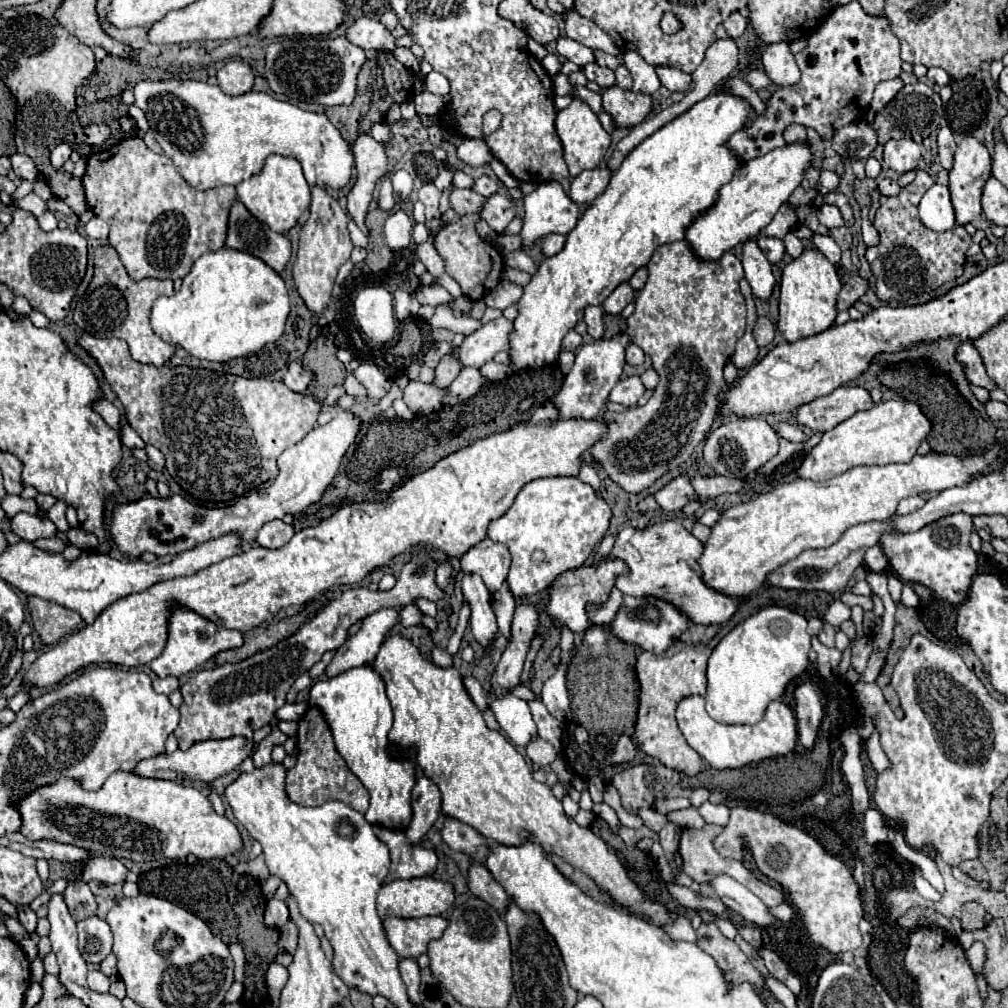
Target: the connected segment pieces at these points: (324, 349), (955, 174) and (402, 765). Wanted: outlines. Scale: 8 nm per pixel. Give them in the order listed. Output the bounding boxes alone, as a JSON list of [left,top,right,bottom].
[[302,336,346,400],[950,134,992,224],[310,666,416,830]]

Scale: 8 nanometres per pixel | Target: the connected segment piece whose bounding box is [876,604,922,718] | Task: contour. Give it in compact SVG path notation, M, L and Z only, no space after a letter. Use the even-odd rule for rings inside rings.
M898 604L898 610L896 610L896 628L894 628L894 640L892 640L892 646L888 650L888 658L886 658L886 664L880 672L880 676L876 678L876 684L882 688L884 692L884 698L888 700L888 704L892 706L894 714L898 718L902 718L902 708L900 708L900 702L898 702L898 694L894 692L890 680L892 680L892 670L894 666L898 664L898 658L902 654L902 650L910 644L910 638L914 634L920 632L920 616L916 612L916 608L908 608L908 606L902 606Z

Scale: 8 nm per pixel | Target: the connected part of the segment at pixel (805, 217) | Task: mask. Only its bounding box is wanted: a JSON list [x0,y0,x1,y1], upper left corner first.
[798,206,830,236]

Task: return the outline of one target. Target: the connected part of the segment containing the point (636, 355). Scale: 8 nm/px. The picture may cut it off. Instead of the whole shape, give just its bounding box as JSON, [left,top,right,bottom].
[626,344,644,366]

